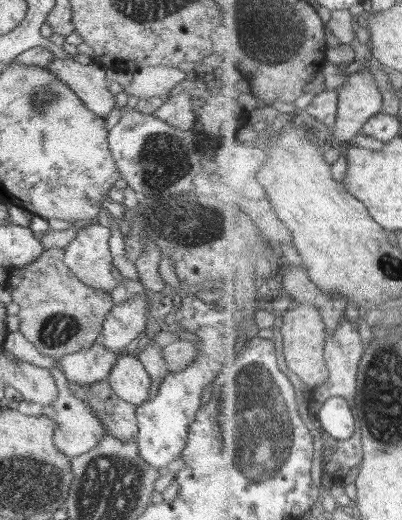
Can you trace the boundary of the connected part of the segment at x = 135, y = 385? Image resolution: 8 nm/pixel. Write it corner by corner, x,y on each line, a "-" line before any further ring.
136,354
120,356
106,382
123,401
140,406
148,400
151,378

